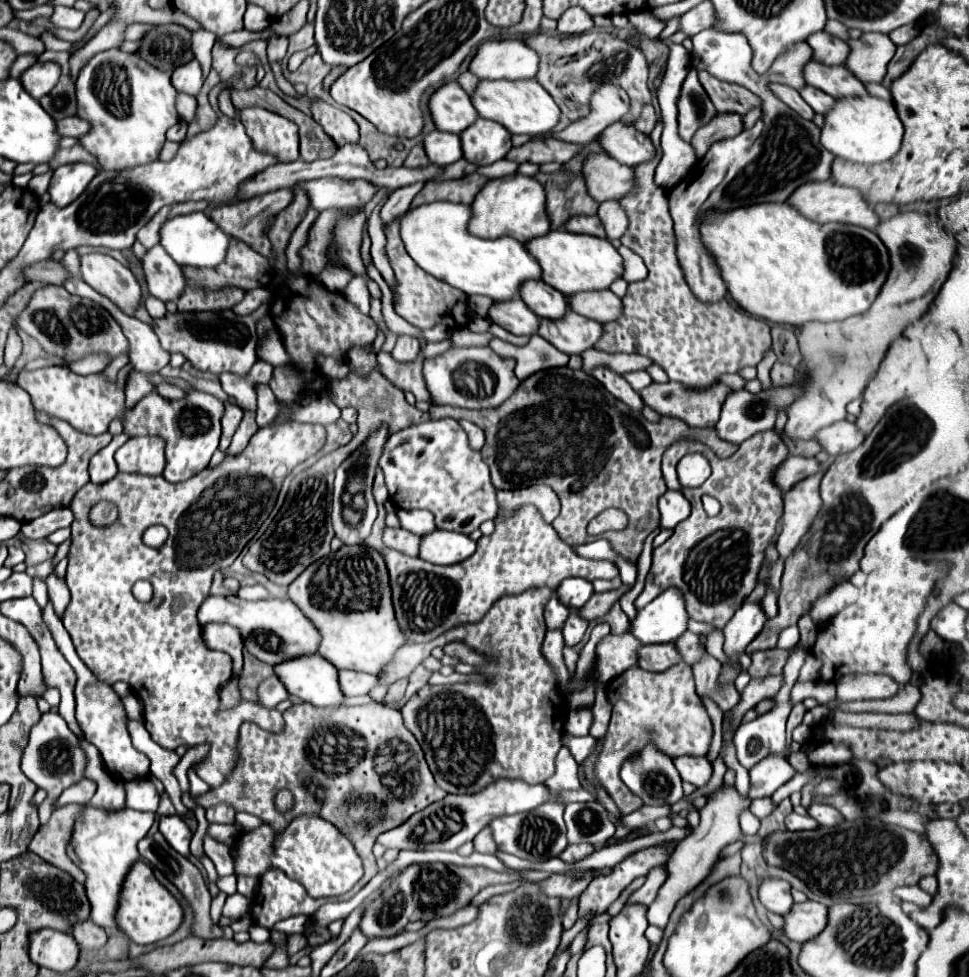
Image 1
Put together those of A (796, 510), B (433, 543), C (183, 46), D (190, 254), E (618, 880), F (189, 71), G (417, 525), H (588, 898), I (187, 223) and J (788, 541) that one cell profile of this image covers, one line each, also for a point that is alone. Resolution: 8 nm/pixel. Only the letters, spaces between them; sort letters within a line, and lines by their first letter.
A J
B
C
D I
E H
F
G

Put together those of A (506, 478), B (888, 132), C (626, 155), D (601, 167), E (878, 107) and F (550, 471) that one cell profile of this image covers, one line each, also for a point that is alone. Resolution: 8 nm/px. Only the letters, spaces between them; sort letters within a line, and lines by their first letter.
A F
B E
C
D

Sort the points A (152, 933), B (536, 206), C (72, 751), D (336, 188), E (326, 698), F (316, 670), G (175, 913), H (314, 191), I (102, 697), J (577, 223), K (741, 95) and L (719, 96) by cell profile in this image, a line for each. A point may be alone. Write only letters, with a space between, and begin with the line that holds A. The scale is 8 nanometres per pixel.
A G
B
C
D H
E F
I
J
K L

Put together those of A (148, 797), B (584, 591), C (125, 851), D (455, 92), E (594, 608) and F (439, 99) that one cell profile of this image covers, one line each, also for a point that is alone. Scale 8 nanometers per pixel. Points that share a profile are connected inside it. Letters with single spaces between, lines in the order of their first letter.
A
B
C
D F
E

